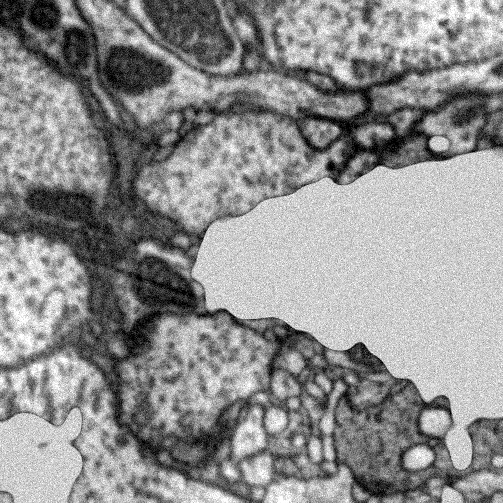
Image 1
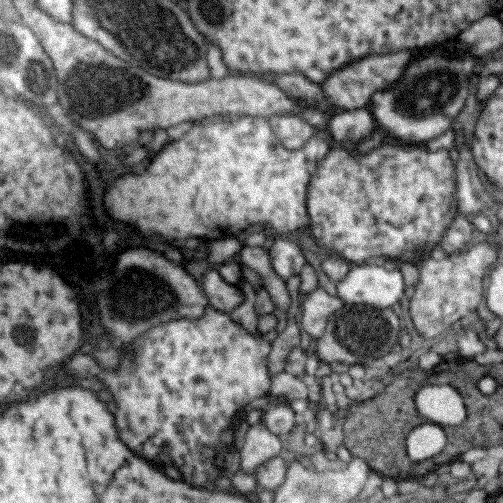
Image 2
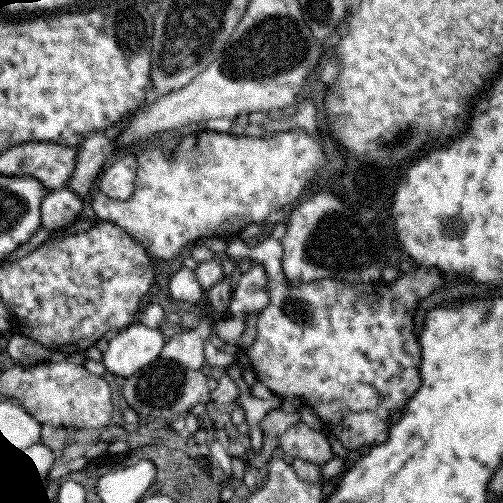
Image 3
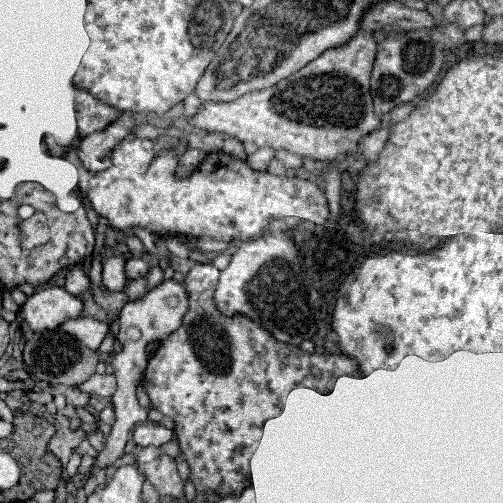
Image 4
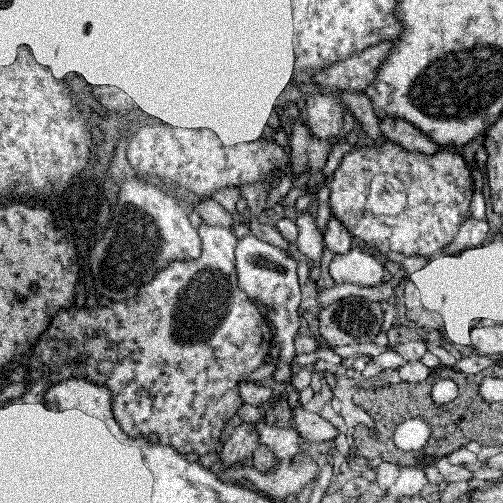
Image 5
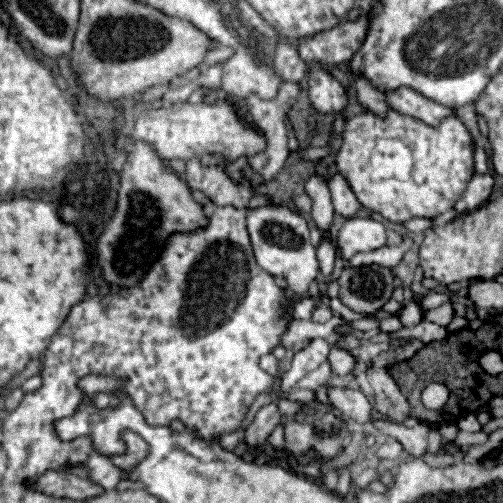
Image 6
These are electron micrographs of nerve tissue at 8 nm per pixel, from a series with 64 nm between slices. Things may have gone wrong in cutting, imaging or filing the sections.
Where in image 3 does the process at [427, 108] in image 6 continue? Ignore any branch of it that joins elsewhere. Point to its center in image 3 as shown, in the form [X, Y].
[60, 208]

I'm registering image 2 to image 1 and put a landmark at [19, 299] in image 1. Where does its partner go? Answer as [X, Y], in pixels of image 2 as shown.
[12, 331]

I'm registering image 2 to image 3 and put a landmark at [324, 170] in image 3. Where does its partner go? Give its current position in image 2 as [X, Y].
[109, 223]

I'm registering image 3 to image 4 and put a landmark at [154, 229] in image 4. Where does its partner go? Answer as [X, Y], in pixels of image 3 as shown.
[202, 230]

